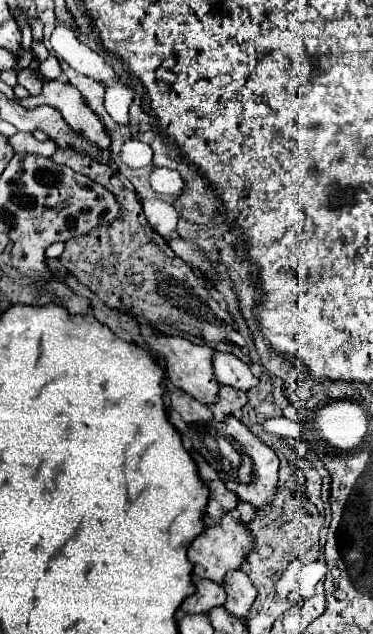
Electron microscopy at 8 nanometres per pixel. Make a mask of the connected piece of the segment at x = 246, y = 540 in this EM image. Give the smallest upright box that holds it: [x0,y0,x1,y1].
[189,514,253,584]

